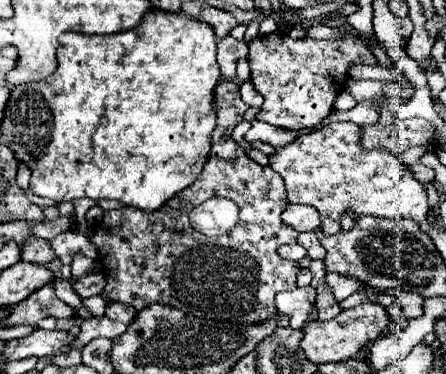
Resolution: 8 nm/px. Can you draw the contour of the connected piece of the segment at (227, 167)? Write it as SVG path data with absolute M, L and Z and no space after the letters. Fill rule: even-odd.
M220 82L216 86L218 124L212 134L210 160L206 162L198 180L190 188L176 194L156 212L118 208L104 212L102 220L94 226L92 242L96 244L104 266L106 288L102 296L106 298L108 304L122 302L134 306L136 310L142 310L152 304L168 304L198 318L258 324L276 314L274 296L280 290L296 288L296 276L300 272L300 264L294 260L286 260L276 252L282 244L294 244L298 238L298 232L282 226L280 220L280 214L288 206L282 176L270 170L270 166L260 166L254 160L250 160L244 148L232 140L232 130L242 122L242 114L246 110L248 106L240 98L240 86L236 82ZM212 196L232 198L240 206L240 224L230 234L224 234L220 238L206 238L204 234L198 234L188 222L192 206Z

